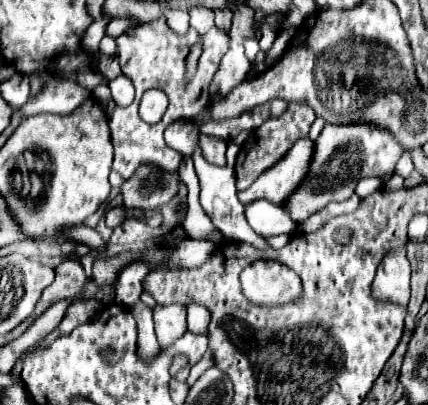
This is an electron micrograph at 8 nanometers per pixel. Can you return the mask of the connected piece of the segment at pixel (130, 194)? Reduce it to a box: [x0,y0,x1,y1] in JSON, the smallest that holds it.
[122,167,180,211]

